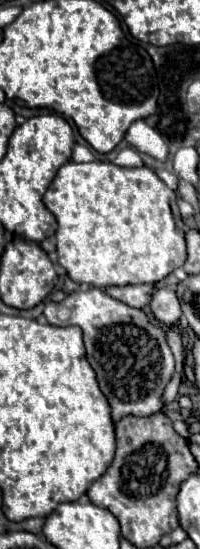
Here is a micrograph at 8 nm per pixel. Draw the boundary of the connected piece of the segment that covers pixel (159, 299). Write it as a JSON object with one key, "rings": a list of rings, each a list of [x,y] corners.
{"rings":[[[167,288],[155,290],[153,300],[151,300],[151,310],[153,310],[155,318],[161,320],[167,326],[175,326],[177,320],[181,318],[179,300],[177,300],[175,292],[173,290],[167,290]]]}

